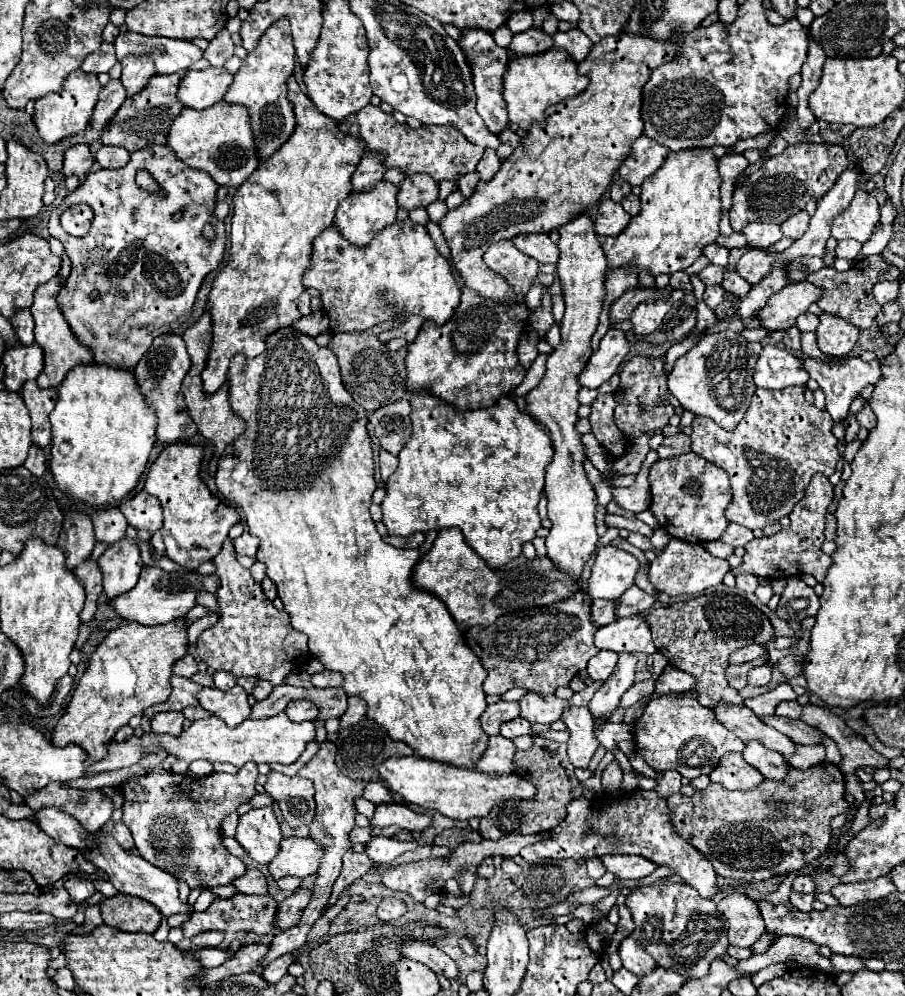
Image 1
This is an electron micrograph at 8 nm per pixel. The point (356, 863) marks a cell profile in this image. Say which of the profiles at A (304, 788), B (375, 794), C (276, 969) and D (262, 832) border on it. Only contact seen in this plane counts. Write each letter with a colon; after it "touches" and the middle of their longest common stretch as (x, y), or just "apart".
A: apart
B: apart
C: apart
D: apart

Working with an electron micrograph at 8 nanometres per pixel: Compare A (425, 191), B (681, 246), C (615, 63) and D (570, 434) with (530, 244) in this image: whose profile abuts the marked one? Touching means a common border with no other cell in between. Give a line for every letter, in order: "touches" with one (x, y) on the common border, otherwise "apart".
A: apart
B: apart
C: touches (529, 233)
D: touches (558, 252)

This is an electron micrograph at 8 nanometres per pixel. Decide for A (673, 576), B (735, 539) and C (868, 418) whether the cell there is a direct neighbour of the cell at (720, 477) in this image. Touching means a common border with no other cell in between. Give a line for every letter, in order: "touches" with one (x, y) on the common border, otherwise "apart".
A: touches (687, 541)
B: touches (724, 530)
C: apart

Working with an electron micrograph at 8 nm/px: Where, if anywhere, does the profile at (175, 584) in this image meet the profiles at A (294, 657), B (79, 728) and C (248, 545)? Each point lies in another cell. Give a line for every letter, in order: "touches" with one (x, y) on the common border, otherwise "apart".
A: touches (217, 582)
B: touches (155, 624)
C: apart

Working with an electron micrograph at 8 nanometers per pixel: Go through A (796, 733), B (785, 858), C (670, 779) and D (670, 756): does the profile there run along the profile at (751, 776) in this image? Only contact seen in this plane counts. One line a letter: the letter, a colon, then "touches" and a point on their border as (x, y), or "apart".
A: apart
B: touches (737, 789)
C: apart
D: touches (721, 759)

